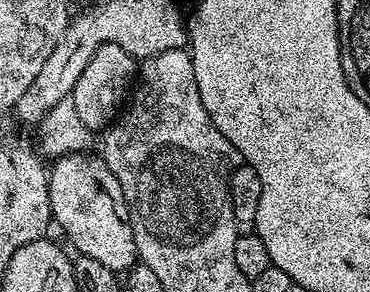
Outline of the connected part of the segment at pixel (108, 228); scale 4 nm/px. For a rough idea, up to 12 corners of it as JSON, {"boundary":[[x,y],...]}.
{"boundary":[[103,157],[55,159],[55,225],[77,255],[127,272],[136,241]]}

